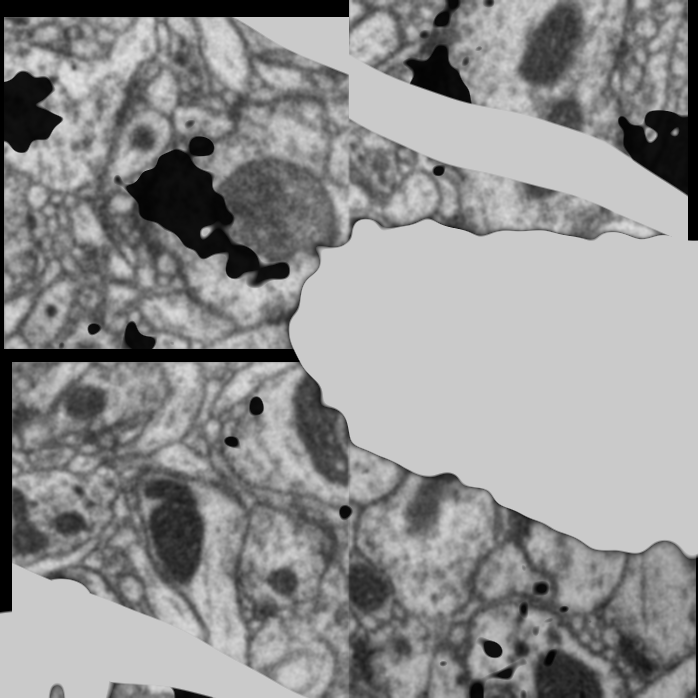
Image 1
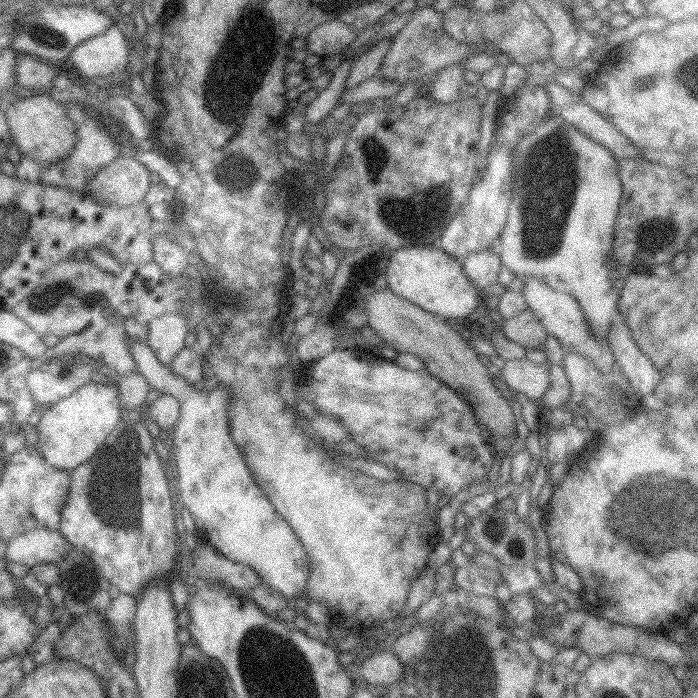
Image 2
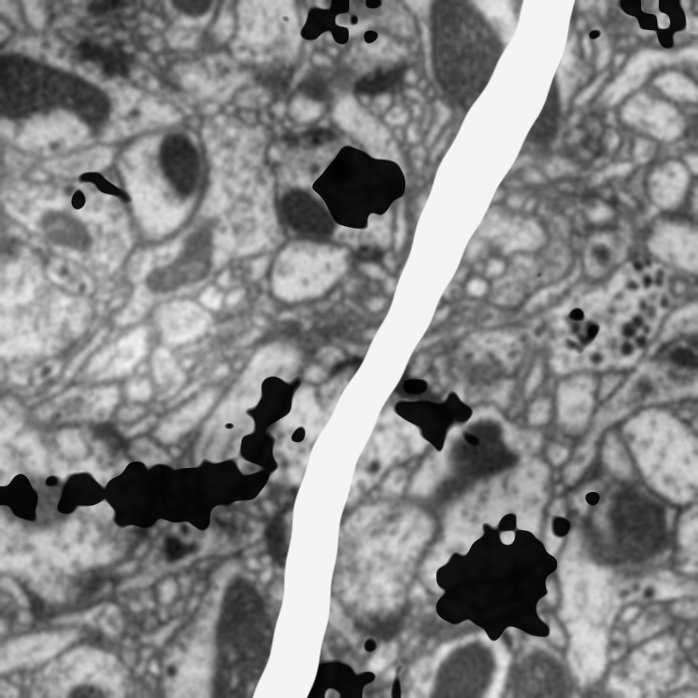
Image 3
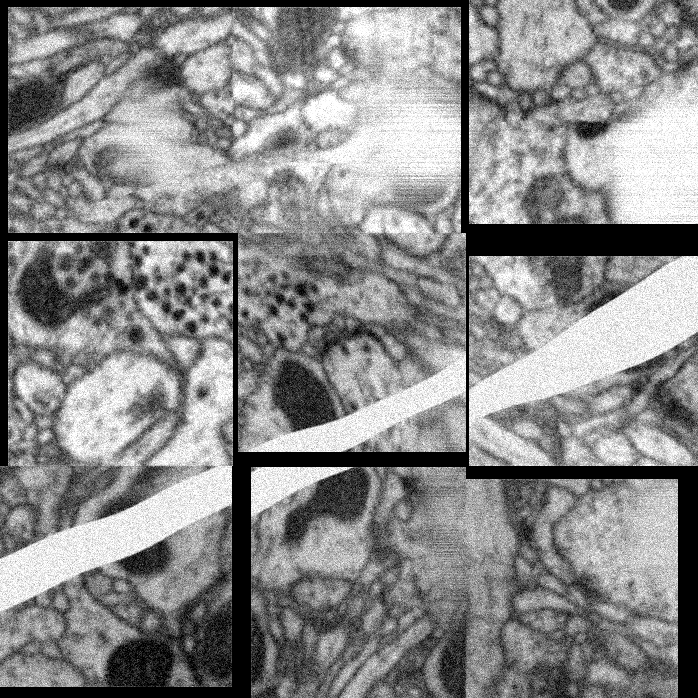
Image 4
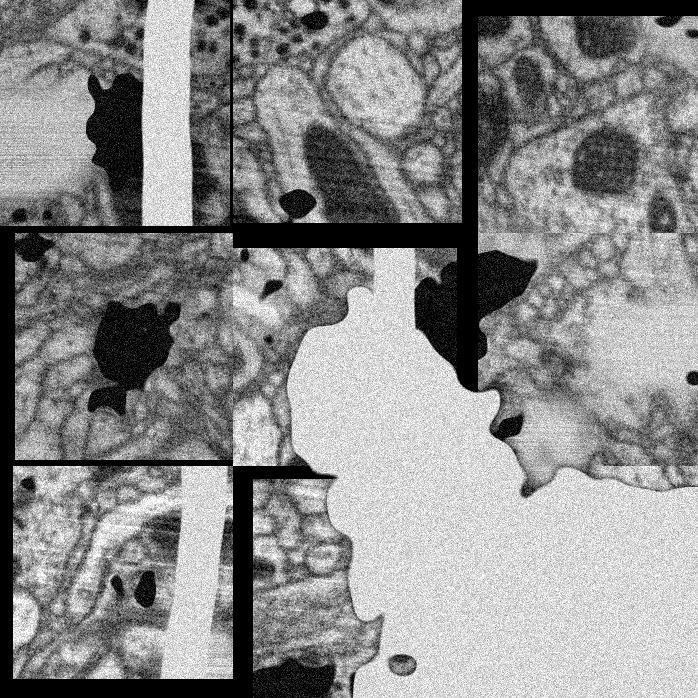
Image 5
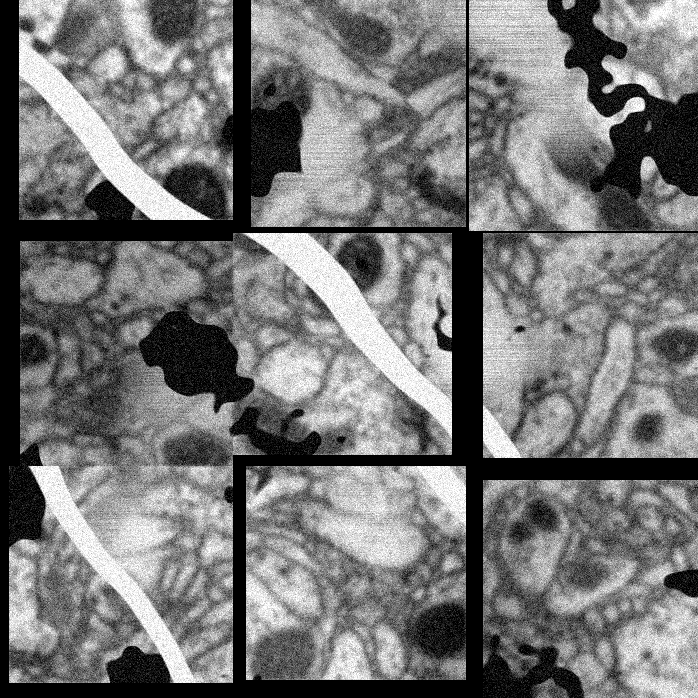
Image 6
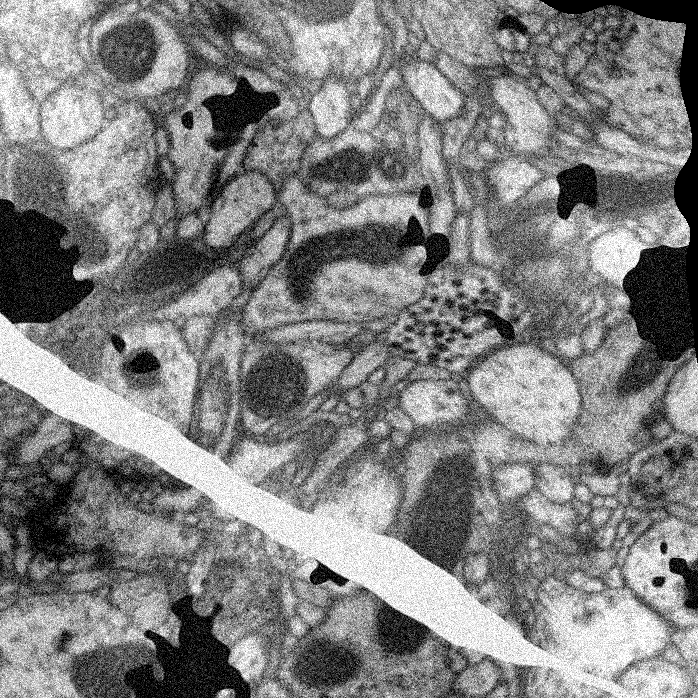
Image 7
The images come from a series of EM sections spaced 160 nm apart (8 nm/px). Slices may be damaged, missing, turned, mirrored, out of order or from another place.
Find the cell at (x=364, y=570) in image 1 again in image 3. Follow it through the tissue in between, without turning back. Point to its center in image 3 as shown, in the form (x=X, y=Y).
(x=654, y=621)

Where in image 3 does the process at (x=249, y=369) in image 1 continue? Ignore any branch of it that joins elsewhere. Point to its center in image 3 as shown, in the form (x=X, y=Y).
(x=36, y=9)

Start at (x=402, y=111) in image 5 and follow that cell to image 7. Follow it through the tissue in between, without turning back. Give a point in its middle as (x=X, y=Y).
(x=525, y=391)

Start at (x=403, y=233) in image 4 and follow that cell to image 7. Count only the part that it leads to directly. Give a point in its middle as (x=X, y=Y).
(x=244, y=202)

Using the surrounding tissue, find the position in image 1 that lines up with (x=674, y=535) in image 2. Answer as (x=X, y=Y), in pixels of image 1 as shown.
(x=296, y=221)

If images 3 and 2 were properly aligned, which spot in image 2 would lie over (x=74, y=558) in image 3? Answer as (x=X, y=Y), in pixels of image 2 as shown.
(x=632, y=567)

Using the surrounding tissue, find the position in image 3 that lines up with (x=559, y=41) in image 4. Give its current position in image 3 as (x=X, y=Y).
(x=247, y=68)

